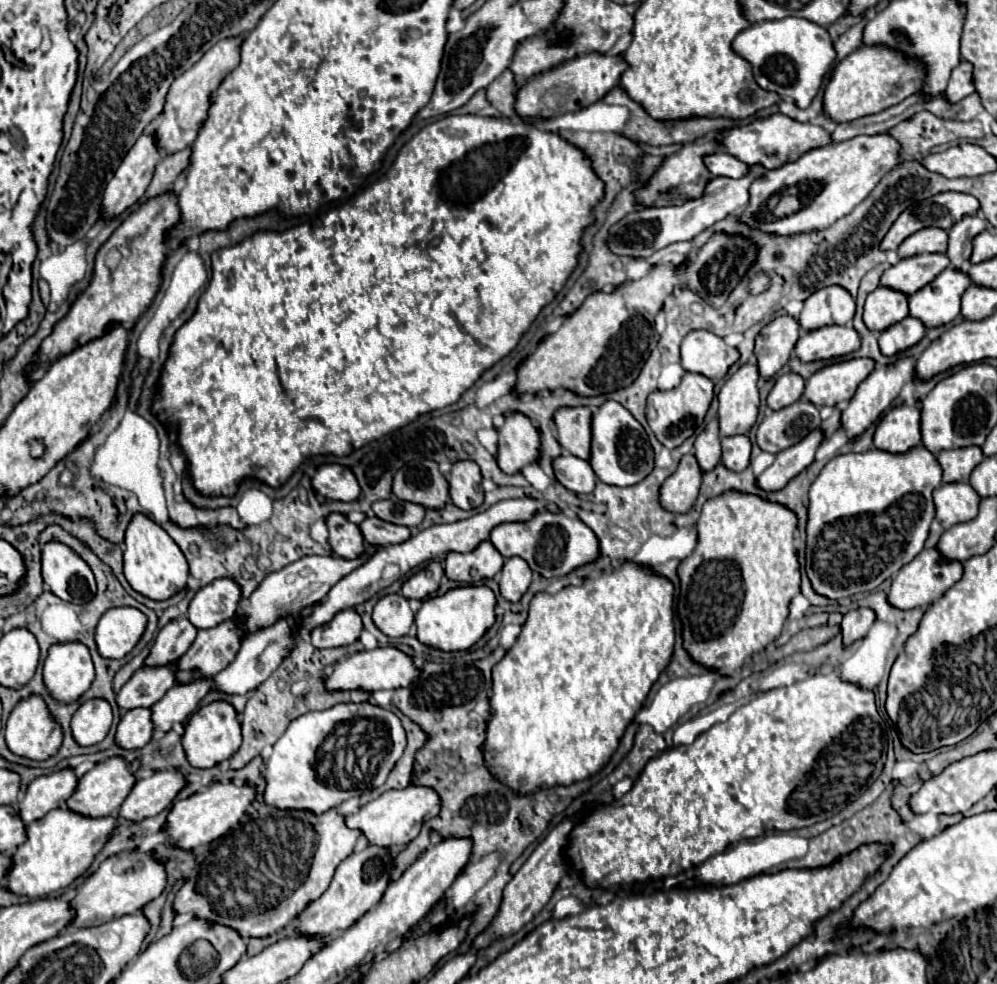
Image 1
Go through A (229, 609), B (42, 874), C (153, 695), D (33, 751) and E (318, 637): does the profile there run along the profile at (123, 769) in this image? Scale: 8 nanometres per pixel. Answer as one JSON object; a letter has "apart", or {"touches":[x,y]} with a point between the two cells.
{"A":"apart","B":{"touches":[87,816]},"C":"apart","D":"apart","E":"apart"}

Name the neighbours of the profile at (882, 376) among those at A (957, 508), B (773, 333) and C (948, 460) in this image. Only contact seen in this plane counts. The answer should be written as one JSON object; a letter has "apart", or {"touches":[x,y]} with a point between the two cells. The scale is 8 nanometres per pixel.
{"A":"apart","B":"apart","C":"apart"}

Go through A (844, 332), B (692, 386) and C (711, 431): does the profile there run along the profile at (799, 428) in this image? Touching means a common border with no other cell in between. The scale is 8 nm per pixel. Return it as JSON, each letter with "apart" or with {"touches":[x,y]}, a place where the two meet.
{"A":"apart","B":"apart","C":"apart"}

